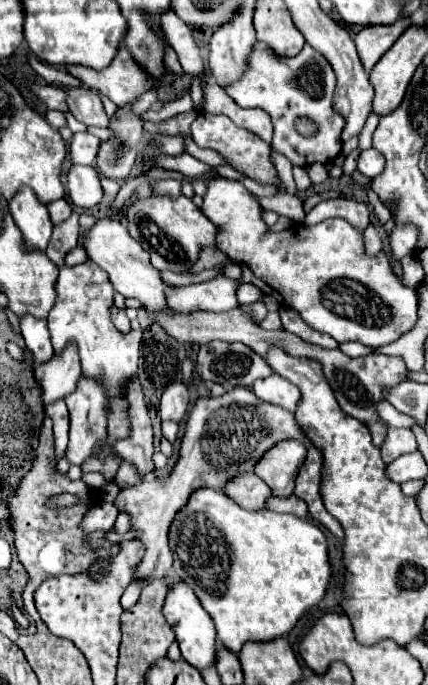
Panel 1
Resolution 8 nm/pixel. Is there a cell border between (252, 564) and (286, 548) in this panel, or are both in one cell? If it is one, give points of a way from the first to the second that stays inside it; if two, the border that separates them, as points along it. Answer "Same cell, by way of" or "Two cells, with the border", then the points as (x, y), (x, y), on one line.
Same cell, by way of (270, 546)

